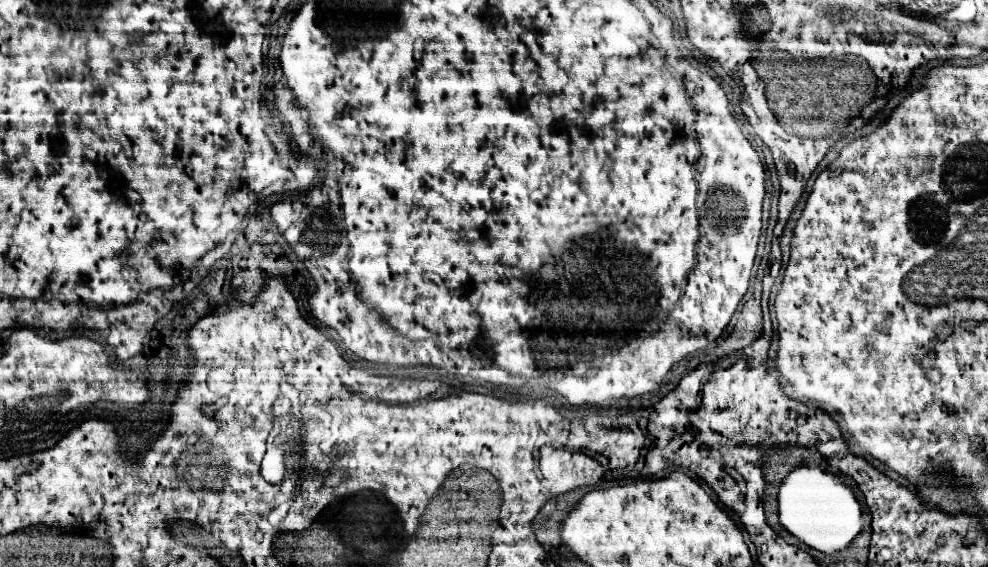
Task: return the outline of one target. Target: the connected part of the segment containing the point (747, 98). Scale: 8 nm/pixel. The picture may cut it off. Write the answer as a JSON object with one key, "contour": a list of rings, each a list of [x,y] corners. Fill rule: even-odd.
{"contour":[[[743,88],[741,94],[741,110],[747,116],[749,124],[753,126],[753,130],[757,132],[757,136],[761,136],[761,140],[769,146],[771,154],[773,154],[773,162],[779,174],[779,182],[781,182],[781,198],[779,198],[779,220],[789,220],[791,210],[795,208],[795,204],[799,202],[799,198],[805,192],[807,180],[811,178],[813,170],[821,164],[823,156],[829,152],[829,148],[833,146],[833,138],[823,138],[823,140],[801,140],[797,136],[791,136],[783,130],[783,126],[775,120],[775,116],[771,114],[771,110],[767,108],[767,98],[763,102],[763,92],[751,92],[751,88]]]}

